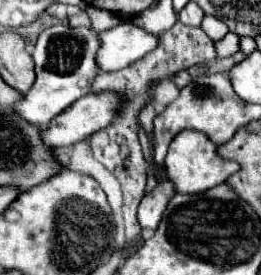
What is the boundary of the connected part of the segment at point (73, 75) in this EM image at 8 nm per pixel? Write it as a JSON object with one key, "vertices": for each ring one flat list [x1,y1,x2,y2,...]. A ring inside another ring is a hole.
{"vertices":[[54,25,42,31,32,51,32,59,36,63,36,83,24,95,24,99,16,103,16,111,30,123,46,125,82,95,90,93,92,81,98,75,98,49,100,37,94,29,88,27]]}

